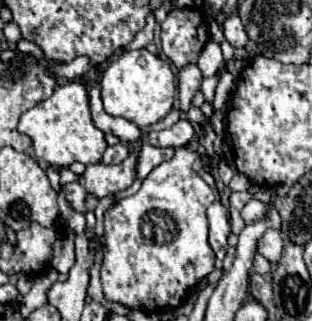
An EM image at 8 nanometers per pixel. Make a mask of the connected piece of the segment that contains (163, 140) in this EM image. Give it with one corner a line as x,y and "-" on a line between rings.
181,117
181,119
179,119
173,127
169,127
169,129
163,129
163,131
159,131
159,133
151,131
151,133
147,135
147,141
149,141
151,145
155,145
155,147
173,147
173,149
179,149
179,147
183,147
185,143
189,143
193,137
195,137
195,133
193,133
191,123
189,123
185,117

